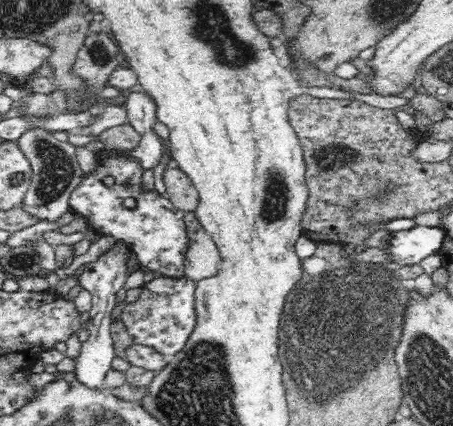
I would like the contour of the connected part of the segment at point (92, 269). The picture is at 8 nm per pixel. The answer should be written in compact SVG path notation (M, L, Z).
M122 240L116 241L112 244L110 250L106 250L104 254L100 254L94 262L86 263L86 268L83 270L80 278L78 278L78 285L92 295L92 308L88 312L90 318L87 322L89 339L82 343L82 349L77 358L73 376L85 388L97 390L98 392L105 392L107 390L104 376L108 374L108 370L112 366L112 360L115 357L114 340L110 335L111 315L117 303L118 292L124 288L124 283L126 283L128 275L131 273L128 260L132 258L132 253L130 244Z

